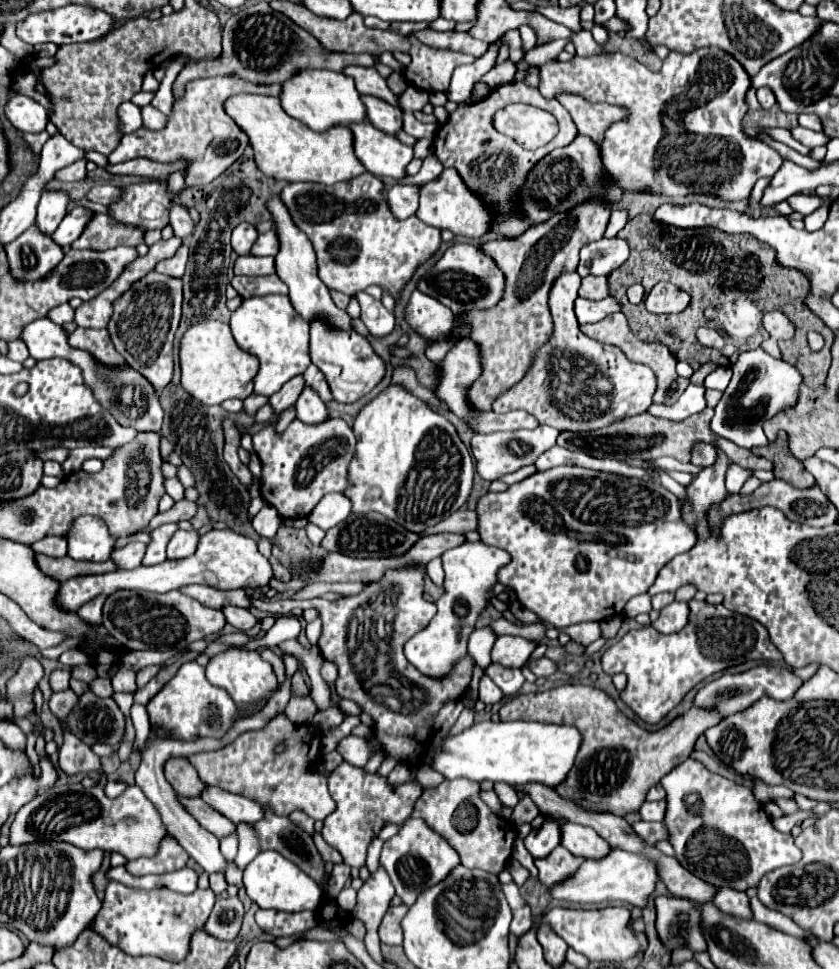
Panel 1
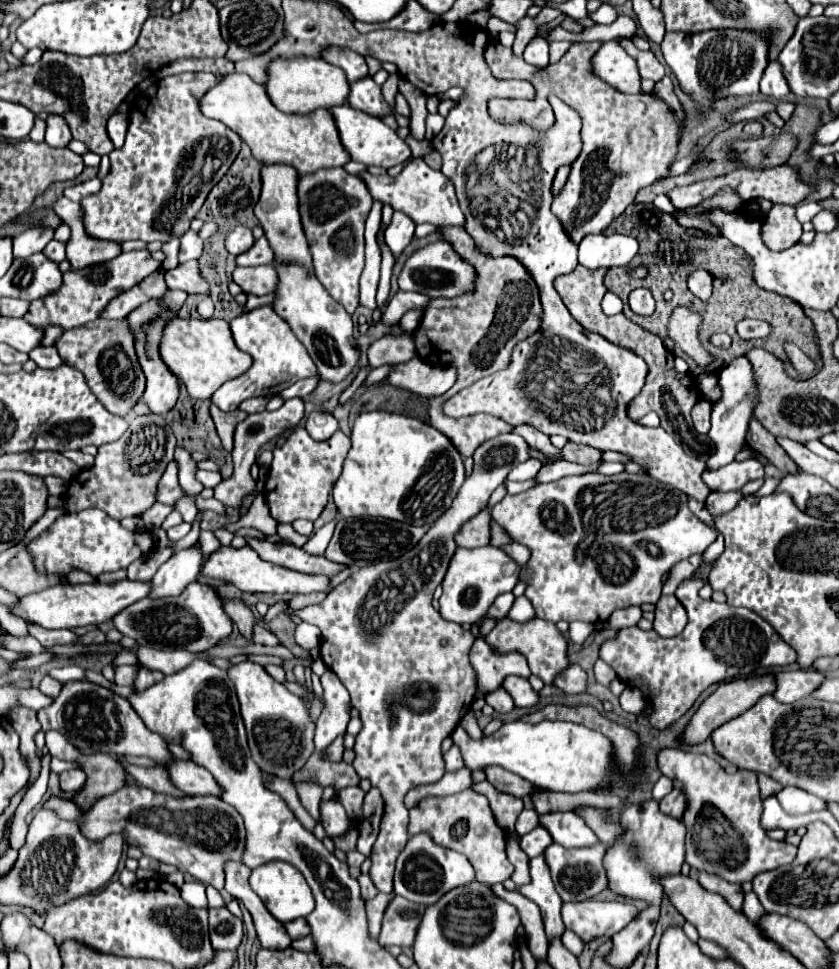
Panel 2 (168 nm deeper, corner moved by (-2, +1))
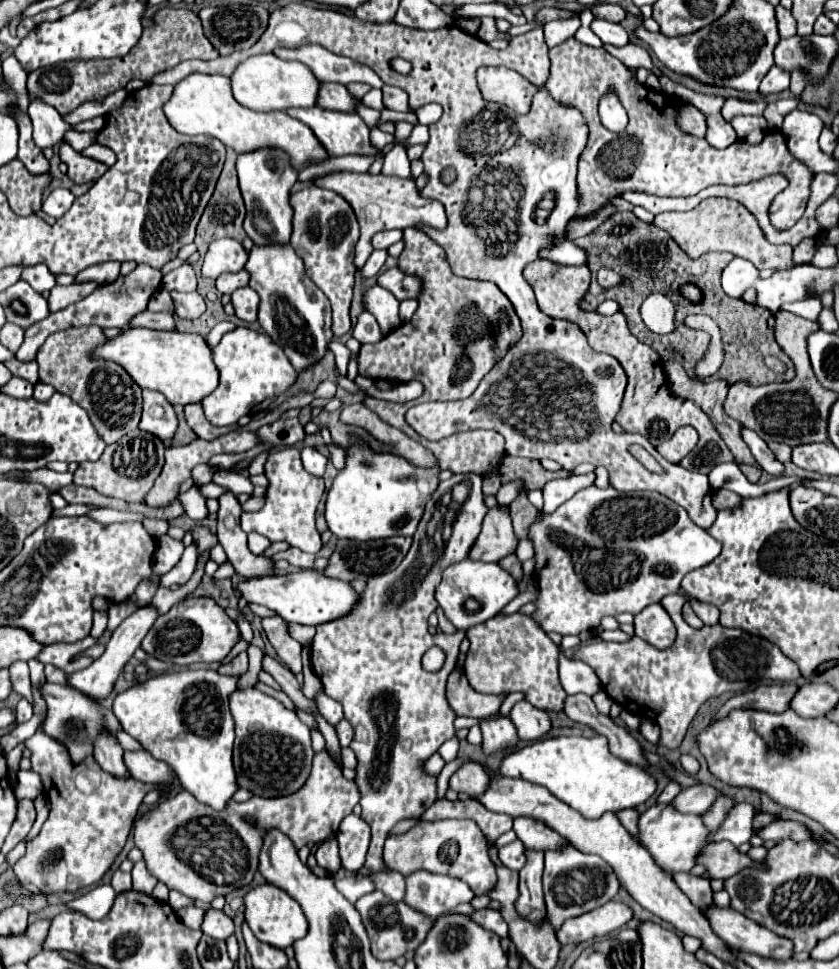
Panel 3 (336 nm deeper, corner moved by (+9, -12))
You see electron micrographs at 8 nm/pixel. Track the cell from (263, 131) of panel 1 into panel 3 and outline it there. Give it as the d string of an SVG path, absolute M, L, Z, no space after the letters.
M199 72L185 76L179 84L175 84L175 90L169 102L165 102L163 110L165 110L165 118L177 132L187 134L187 136L209 134L221 140L225 146L233 148L237 154L251 152L257 148L267 148L267 146L279 146L291 156L293 166L299 170L309 160L327 158L325 148L303 122L291 118L285 112L275 110L269 114L261 114L261 112L241 106L231 94L227 76L219 76L219 74L209 76L209 74L199 74Z

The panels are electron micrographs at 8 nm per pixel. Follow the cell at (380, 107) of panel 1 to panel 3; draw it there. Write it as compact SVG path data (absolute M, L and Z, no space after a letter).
M321 82L319 94L317 94L317 106L327 108L327 110L353 112L355 104L357 100L347 92L345 86L335 84L335 82Z

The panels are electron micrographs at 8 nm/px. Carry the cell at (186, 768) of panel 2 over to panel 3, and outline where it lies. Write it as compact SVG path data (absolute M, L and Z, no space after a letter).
M125 750L123 758L125 758L125 766L129 766L129 774L135 780L141 780L147 784L159 784L163 788L169 788L173 784L173 770L165 762L151 758L149 752Z

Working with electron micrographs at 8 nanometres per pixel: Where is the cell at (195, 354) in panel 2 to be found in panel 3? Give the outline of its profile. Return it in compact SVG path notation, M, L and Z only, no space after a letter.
M127 328L121 334L107 338L101 346L97 346L91 354L97 360L117 362L135 384L147 390L161 392L171 404L193 404L201 402L207 394L217 388L219 374L215 362L211 358L211 350L199 334L183 334L183 332L161 332L149 328Z

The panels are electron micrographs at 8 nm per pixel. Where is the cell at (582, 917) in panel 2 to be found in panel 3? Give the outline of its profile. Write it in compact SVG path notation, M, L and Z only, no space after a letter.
M607 902L599 910L591 910L577 918L565 920L557 930L557 938L561 944L579 944L585 940L607 936L621 926L625 926L633 918L633 910L623 902Z

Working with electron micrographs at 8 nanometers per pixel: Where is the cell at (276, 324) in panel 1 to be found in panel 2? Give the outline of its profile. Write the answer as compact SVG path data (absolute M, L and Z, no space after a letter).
M262 305L258 309L252 309L252 311L246 311L238 317L234 317L230 321L230 329L232 329L236 347L240 351L252 355L254 363L244 375L236 377L234 381L224 383L212 395L212 403L216 407L220 407L222 411L238 409L238 405L248 397L258 397L258 395L270 397L270 395L286 389L290 383L294 383L298 379L316 375L316 365L308 357L308 351L298 341L298 337L292 333L292 329L288 329L288 323L284 321L284 317L278 317L278 313L272 309L272 305Z

